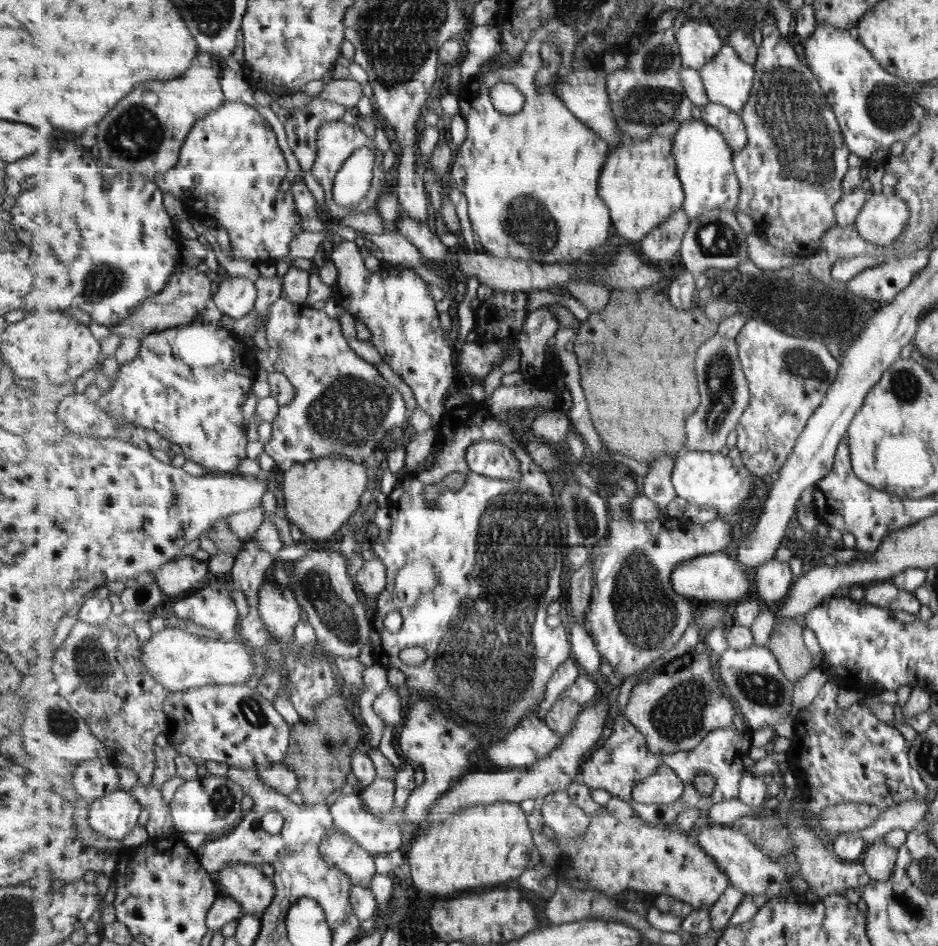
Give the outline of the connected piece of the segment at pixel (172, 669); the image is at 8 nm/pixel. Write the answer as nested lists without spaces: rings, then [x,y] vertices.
[[[169,621],[164,629],[151,634],[141,649],[141,662],[157,682],[175,693],[205,685],[246,684],[255,665],[245,645],[240,639],[201,637]]]

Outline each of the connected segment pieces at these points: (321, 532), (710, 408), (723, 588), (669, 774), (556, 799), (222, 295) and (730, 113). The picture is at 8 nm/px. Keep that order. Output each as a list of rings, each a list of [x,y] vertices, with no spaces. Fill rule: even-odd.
[[[337,454],[319,460],[313,460],[307,463],[296,463],[291,469],[284,472],[281,480],[282,488],[282,506],[286,509],[286,516],[290,525],[299,528],[301,533],[312,539],[319,545],[329,545],[329,542],[335,543],[338,538],[339,528],[353,516],[353,513],[359,504],[361,504],[361,496],[367,490],[369,484],[369,476],[365,470],[364,464],[352,462],[351,458],[343,458]]]
[[[715,336],[701,346],[696,357],[696,374],[700,384],[701,406],[689,420],[689,442],[685,442],[683,452],[725,452],[729,434],[736,430],[751,401],[749,381],[743,371],[735,340]]]
[[[722,551],[701,555],[691,561],[682,562],[673,569],[673,588],[677,594],[693,598],[697,602],[728,603],[739,602],[747,597],[747,593],[753,590],[753,584],[747,579],[746,569],[737,560],[729,558]]]
[[[661,766],[657,776],[633,788],[633,800],[645,805],[671,805],[684,794],[685,783],[671,766]]]
[[[567,791],[548,794],[540,807],[545,825],[558,837],[578,838],[590,824],[589,816],[573,802]]]
[[[243,276],[224,280],[217,285],[214,302],[222,314],[234,319],[243,318],[253,310],[257,302],[255,282]]]
[[[710,102],[698,109],[697,115],[710,126],[716,127],[734,151],[740,151],[747,146],[748,131],[740,113],[729,107]]]

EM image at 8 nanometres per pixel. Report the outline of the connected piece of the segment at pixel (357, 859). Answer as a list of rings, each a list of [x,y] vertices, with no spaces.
[[[336,825],[320,845],[320,854],[327,863],[335,864],[358,886],[370,888],[373,874],[377,872],[374,856]]]

